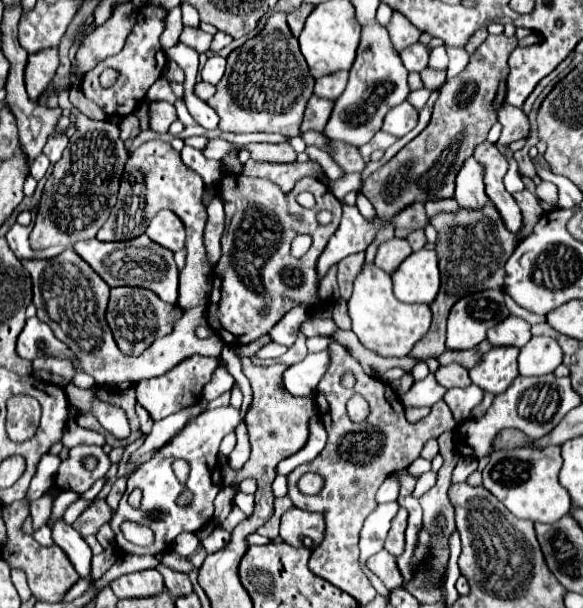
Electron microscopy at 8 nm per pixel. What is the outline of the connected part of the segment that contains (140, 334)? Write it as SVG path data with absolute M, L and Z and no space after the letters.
M114 287L110 291L110 303L108 303L108 311L106 311L106 319L114 333L114 339L120 347L120 351L128 357L140 355L158 337L172 333L174 323L180 319L180 315L182 315L182 309L178 305L168 305L168 303L160 301L152 291L136 289L136 287Z

